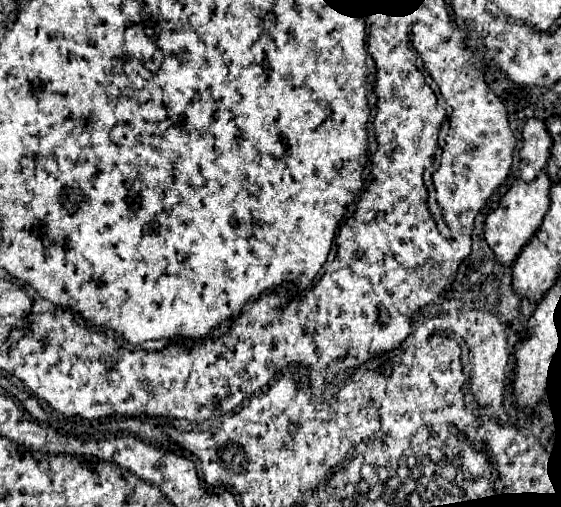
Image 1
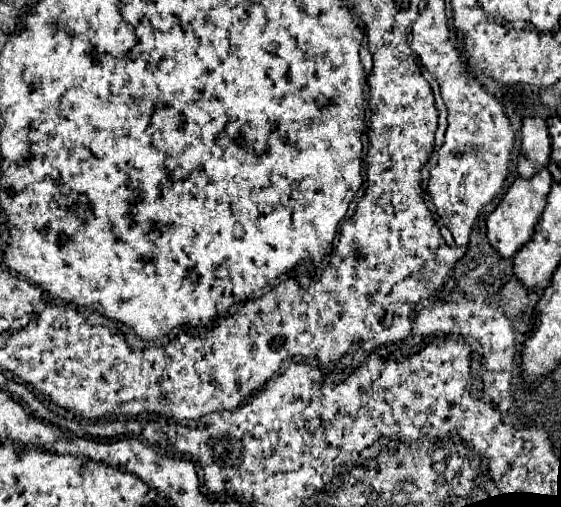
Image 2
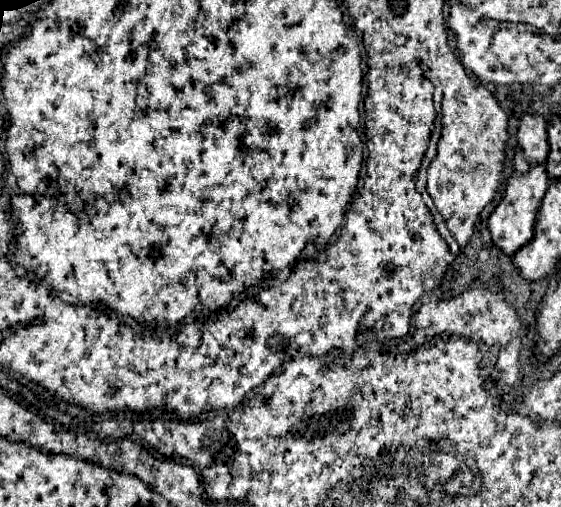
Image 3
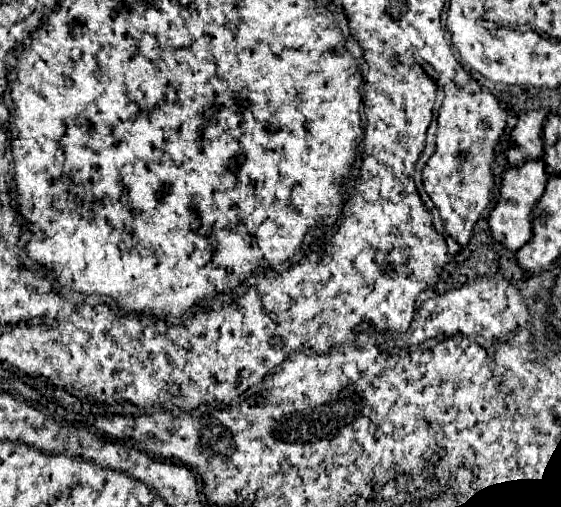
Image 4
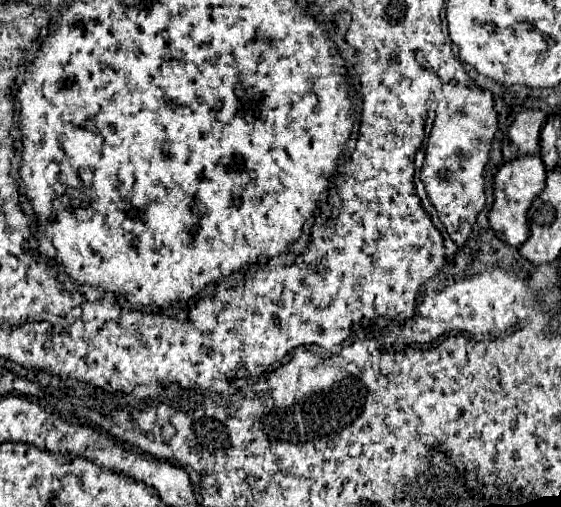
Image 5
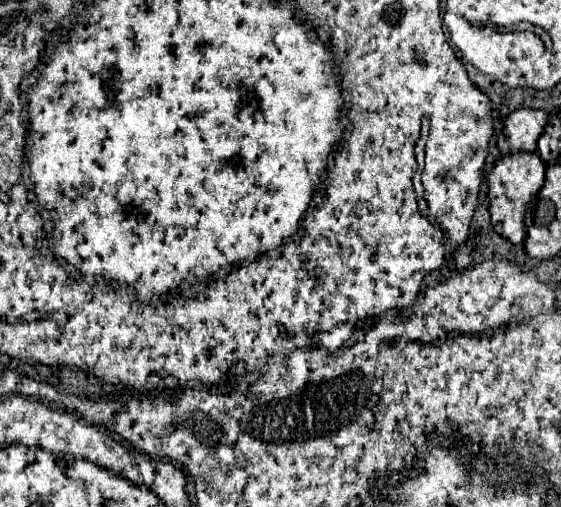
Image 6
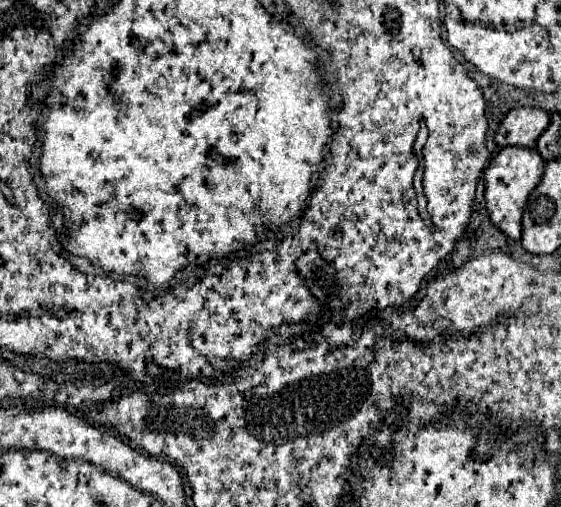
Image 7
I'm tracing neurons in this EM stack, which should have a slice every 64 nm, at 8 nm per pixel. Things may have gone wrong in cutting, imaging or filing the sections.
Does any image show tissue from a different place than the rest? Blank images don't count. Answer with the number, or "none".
none

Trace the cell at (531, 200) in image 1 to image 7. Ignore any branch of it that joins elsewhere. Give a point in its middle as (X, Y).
(517, 171)

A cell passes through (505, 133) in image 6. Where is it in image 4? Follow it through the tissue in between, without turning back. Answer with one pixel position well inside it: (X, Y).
(527, 138)

